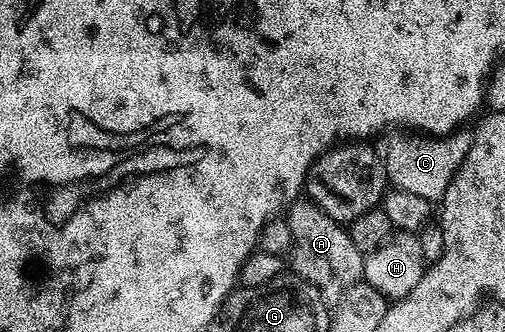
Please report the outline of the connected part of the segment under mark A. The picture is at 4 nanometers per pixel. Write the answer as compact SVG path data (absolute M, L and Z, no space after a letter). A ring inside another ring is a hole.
M308 200L294 201L288 207L284 220L291 230L292 273L310 282L326 304L340 302L352 286L362 281L365 272L365 254L356 247L348 229L342 223L331 220L327 212Z

